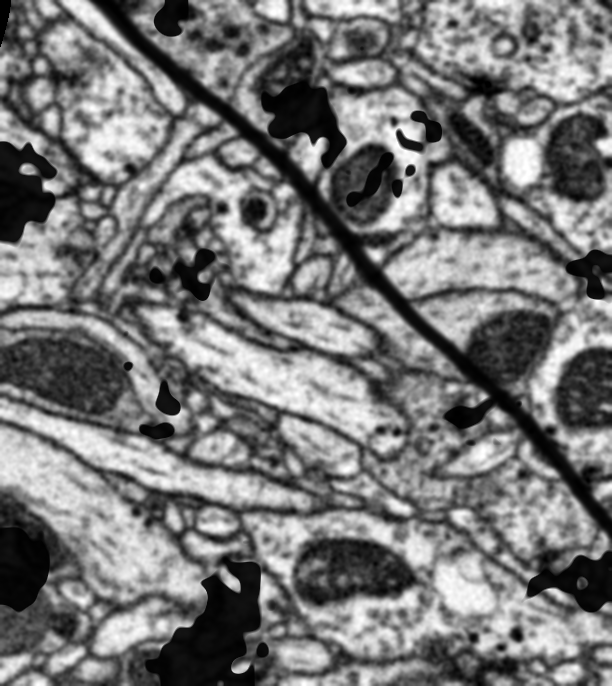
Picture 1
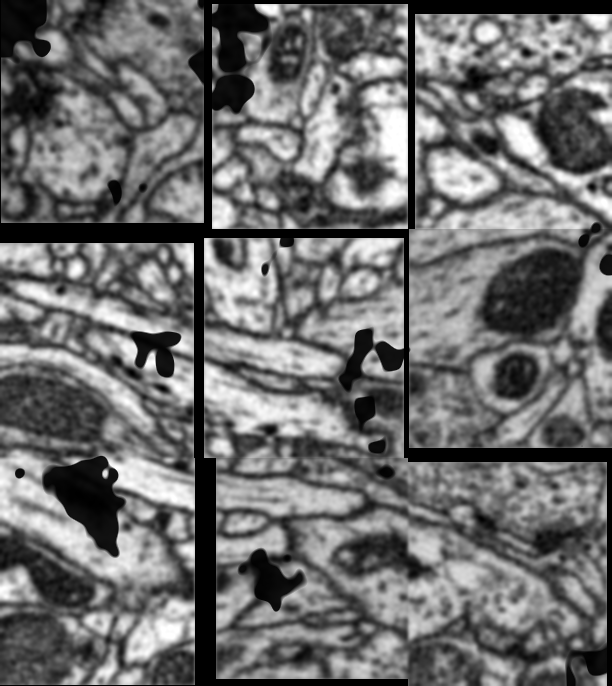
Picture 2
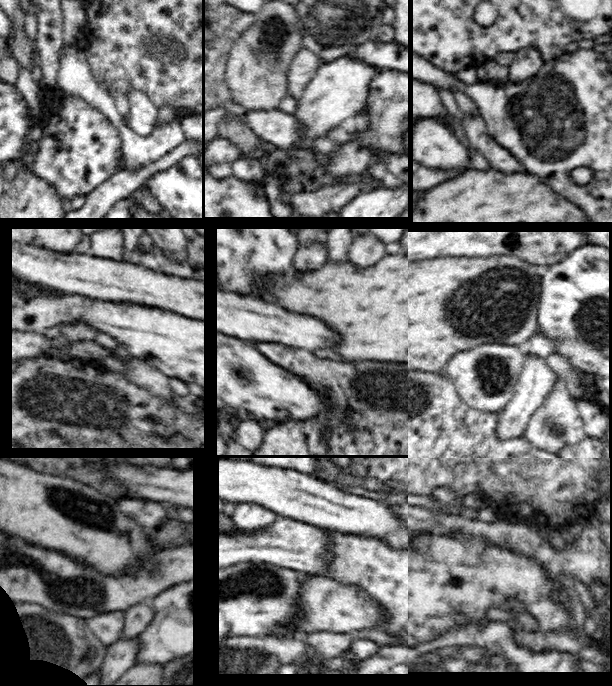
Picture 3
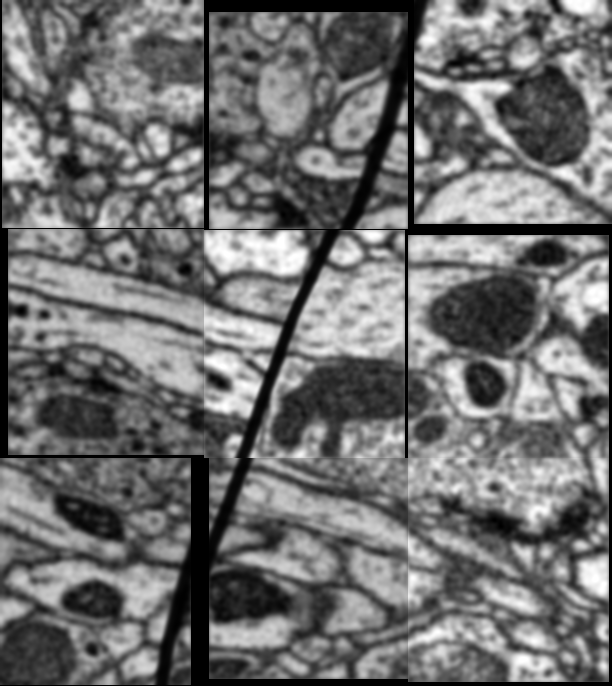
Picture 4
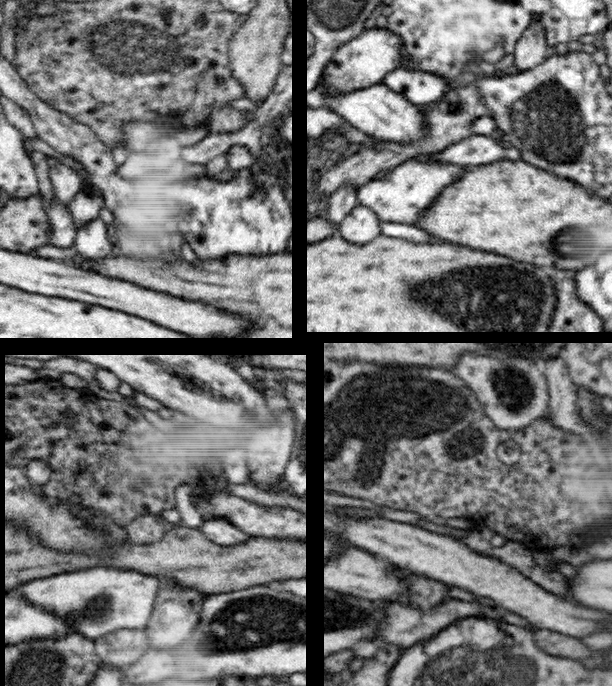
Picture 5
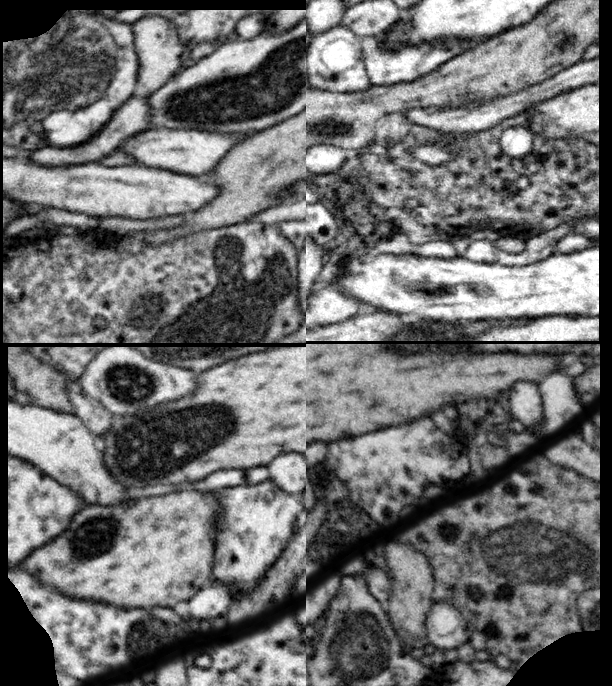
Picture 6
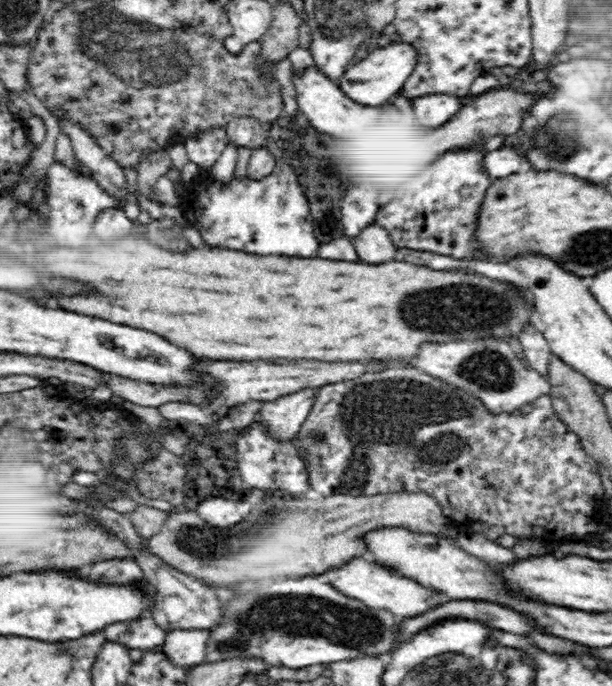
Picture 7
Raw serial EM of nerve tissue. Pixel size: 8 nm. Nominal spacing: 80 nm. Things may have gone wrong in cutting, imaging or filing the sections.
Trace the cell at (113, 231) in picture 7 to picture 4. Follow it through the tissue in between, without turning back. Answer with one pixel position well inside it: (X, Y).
(121, 252)

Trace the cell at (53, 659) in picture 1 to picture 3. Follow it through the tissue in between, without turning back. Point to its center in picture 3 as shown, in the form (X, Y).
(122, 656)

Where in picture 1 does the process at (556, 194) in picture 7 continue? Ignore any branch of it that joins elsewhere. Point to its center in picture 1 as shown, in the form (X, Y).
(440, 261)

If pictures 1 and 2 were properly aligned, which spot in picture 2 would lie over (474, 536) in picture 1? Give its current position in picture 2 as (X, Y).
(478, 525)

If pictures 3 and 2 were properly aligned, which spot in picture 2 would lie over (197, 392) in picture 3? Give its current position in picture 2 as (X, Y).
(170, 419)

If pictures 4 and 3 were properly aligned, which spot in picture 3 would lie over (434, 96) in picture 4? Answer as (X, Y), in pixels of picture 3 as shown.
(452, 101)

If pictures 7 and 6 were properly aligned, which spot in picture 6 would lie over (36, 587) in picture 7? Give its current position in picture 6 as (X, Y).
(474, 30)

